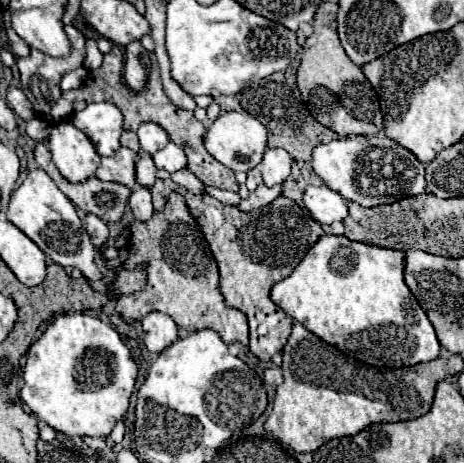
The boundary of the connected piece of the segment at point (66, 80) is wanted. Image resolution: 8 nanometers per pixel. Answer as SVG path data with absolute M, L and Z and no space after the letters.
M81 66L78 69L67 73L62 78L60 82L60 89L62 91L67 91L78 88L87 79L87 76L89 76L88 70Z

